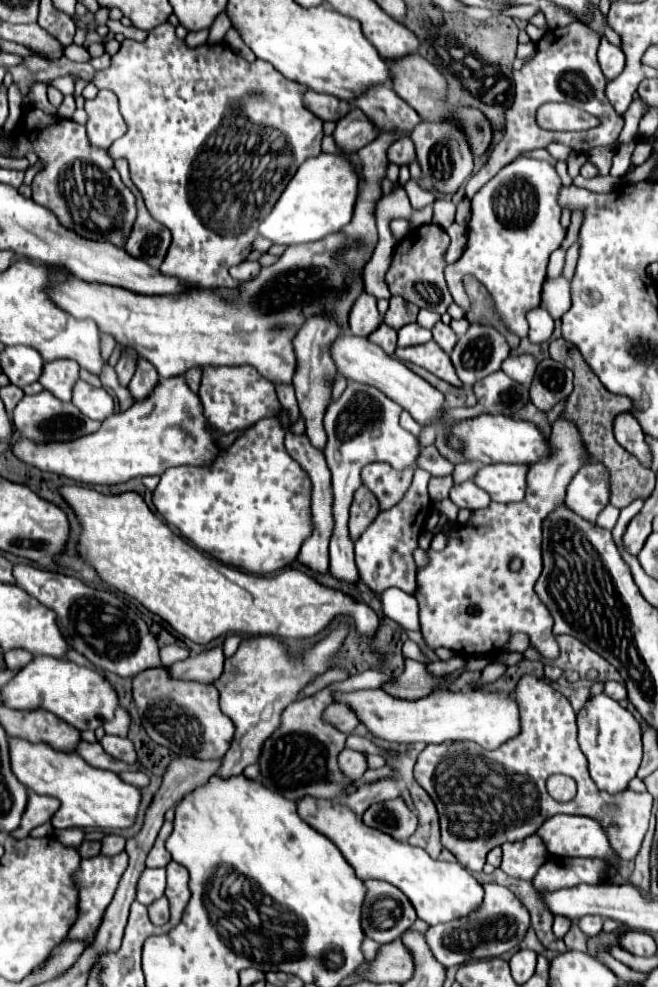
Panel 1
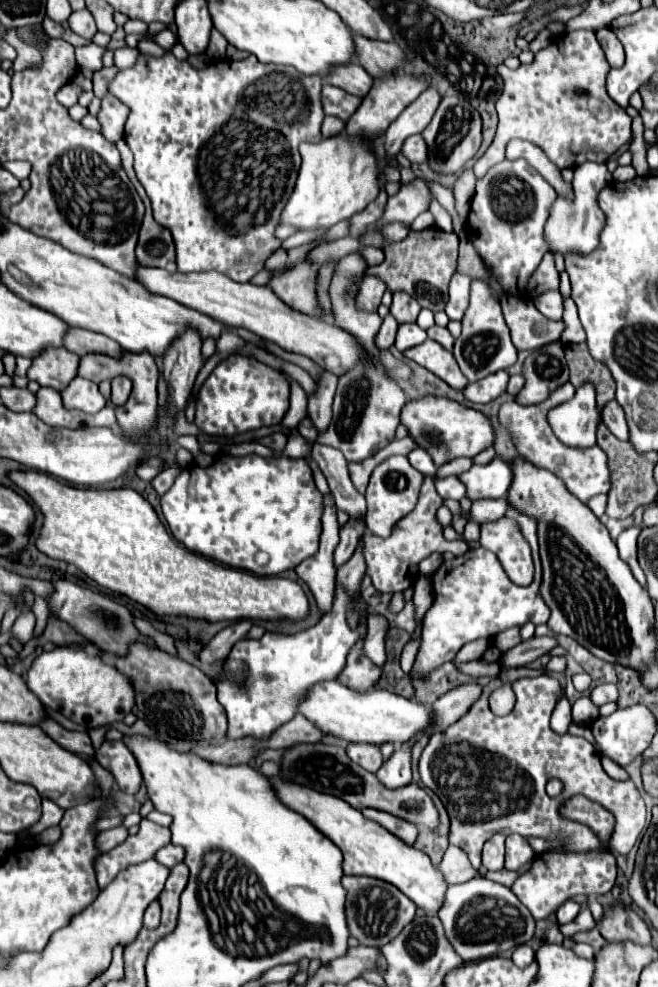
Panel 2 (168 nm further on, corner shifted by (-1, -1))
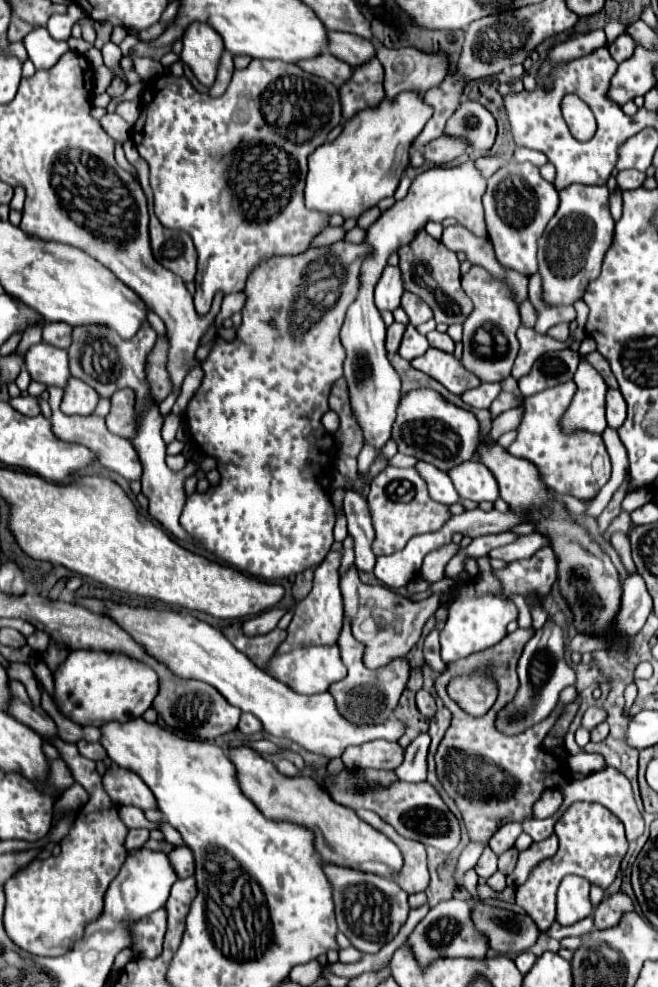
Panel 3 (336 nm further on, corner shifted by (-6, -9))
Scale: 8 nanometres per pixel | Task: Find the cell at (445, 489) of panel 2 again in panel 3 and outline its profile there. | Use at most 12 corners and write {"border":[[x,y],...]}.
{"border":[[426,462],[416,470],[428,482],[432,500],[448,506],[460,500],[446,472]]}

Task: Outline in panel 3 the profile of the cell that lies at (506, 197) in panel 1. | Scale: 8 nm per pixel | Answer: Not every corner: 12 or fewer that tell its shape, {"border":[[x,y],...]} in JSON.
{"border":[[508,162],[482,200],[498,262],[536,274],[558,190]]}

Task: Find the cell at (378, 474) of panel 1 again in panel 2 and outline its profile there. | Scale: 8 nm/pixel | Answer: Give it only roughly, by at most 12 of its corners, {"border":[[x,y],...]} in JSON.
{"border":[[407,456],[381,462],[367,486],[367,530],[389,536],[413,510],[425,474]]}

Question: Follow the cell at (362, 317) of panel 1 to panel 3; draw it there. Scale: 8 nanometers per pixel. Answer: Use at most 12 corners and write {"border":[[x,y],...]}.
{"border":[[388,266],[376,284],[376,308],[400,306],[400,270]]}

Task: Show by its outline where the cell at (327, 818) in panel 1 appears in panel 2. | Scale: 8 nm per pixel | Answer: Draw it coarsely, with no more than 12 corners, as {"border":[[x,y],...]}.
{"border":[[271,782],[279,802],[343,852],[343,872],[395,884],[437,914],[447,884],[341,798]]}

